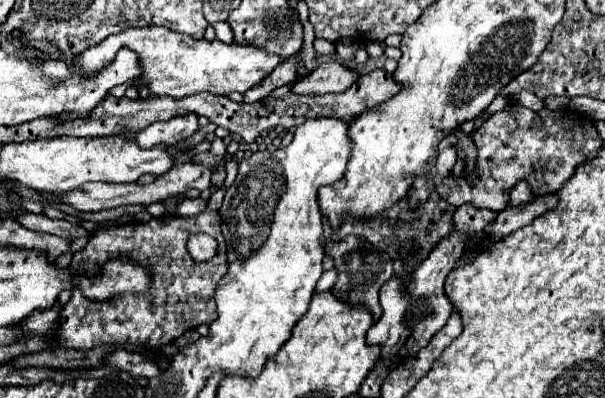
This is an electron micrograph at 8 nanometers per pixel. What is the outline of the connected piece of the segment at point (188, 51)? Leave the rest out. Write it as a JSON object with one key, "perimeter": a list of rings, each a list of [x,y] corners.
{"perimeter":[[[146,27],[146,29],[128,29],[124,33],[110,35],[104,39],[104,43],[90,47],[88,51],[82,51],[72,61],[62,63],[46,63],[42,69],[48,77],[66,77],[70,71],[70,65],[84,73],[94,73],[108,63],[112,63],[112,57],[116,57],[116,51],[120,47],[130,47],[140,55],[142,61],[142,79],[148,81],[148,87],[152,95],[168,95],[174,99],[182,99],[188,95],[196,95],[202,91],[214,93],[214,95],[230,95],[232,91],[244,93],[250,87],[258,85],[264,77],[268,77],[284,59],[276,53],[268,53],[264,49],[256,49],[252,45],[240,45],[240,43],[222,43],[218,39],[206,41],[206,39],[194,39],[190,35],[166,31],[164,27]]]}

